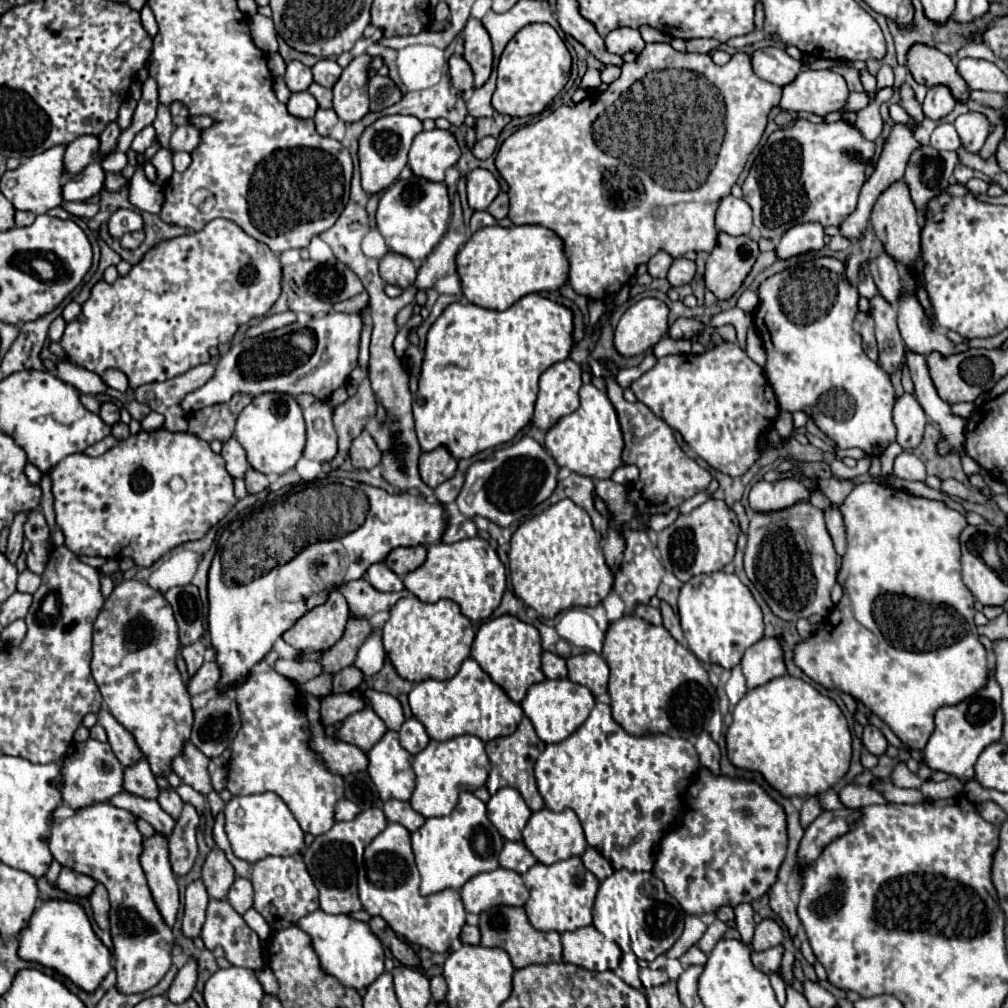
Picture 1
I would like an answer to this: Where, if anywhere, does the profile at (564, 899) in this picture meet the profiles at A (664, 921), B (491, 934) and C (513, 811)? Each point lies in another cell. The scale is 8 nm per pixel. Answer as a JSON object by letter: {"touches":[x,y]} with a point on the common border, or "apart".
{"A":{"touches":[594,902]},"B":{"touches":[536,928]},"C":"apart"}

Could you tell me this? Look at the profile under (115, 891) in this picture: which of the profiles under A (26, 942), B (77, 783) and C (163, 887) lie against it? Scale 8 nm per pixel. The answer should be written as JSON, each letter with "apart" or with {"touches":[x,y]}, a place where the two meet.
{"A":{"touches":[112,961]},"B":{"touches":[83,808]},"C":{"touches":[150,889]}}

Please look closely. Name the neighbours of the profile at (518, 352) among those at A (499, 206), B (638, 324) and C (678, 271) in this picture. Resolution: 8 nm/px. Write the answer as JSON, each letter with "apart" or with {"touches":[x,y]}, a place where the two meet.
{"A":"apart","B":"apart","C":"apart"}

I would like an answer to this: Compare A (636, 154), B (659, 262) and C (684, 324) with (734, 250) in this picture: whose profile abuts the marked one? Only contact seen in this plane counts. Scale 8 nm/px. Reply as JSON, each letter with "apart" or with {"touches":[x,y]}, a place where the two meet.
{"A":{"touches":[716,242]},"B":"apart","C":"apart"}

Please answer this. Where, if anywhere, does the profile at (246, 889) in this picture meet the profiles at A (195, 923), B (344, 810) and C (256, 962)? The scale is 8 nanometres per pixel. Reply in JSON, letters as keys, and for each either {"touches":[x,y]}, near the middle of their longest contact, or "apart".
{"A":"apart","B":"apart","C":{"touches":[233,908]}}

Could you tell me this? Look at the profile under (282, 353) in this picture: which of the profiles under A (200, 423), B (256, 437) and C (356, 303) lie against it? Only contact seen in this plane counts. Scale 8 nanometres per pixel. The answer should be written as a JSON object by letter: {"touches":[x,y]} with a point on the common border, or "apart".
{"A":{"touches":[208,406]},"B":{"touches":[275,392]},"C":{"touches":[347,312]}}

